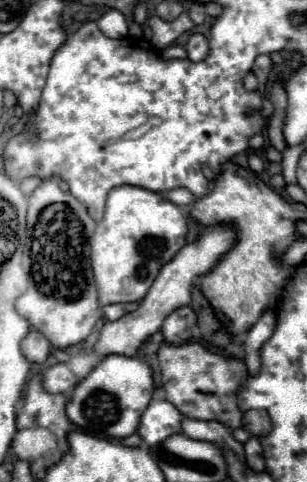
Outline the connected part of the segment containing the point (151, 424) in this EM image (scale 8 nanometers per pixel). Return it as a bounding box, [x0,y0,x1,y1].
[137,398,181,446]

